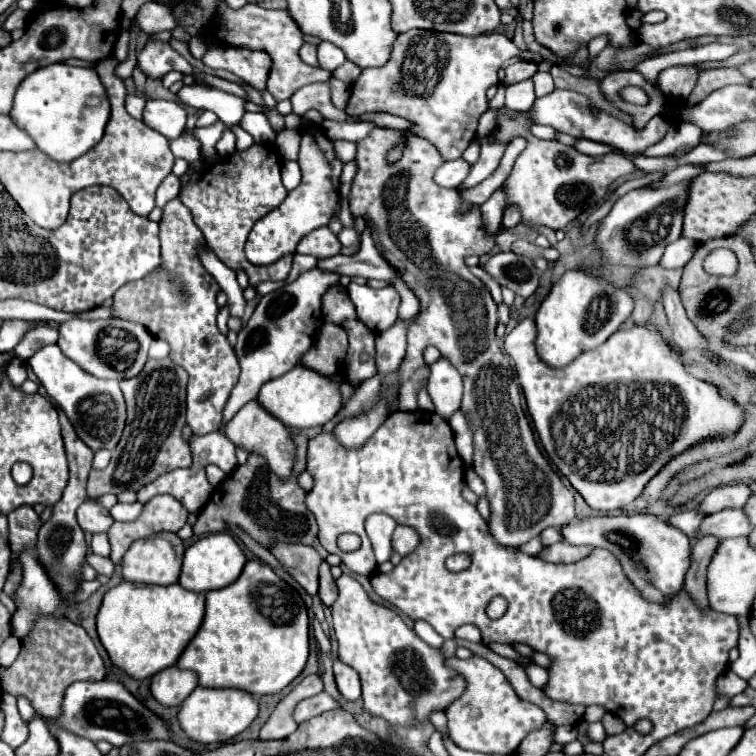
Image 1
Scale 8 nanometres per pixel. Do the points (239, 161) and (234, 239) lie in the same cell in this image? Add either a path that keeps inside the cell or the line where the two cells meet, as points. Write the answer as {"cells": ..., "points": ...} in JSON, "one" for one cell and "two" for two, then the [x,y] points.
{"cells":"one","points":[[231,200],[229,214]]}

